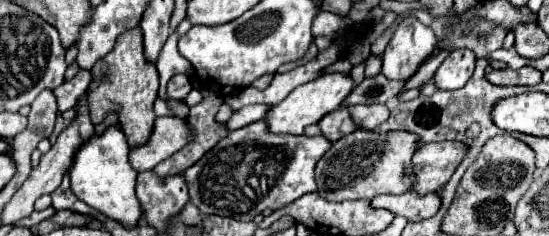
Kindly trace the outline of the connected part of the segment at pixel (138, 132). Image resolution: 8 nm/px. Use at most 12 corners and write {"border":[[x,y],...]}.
{"border":[[142,31],[92,69],[92,123],[118,113],[130,149],[148,143],[158,71]]}

